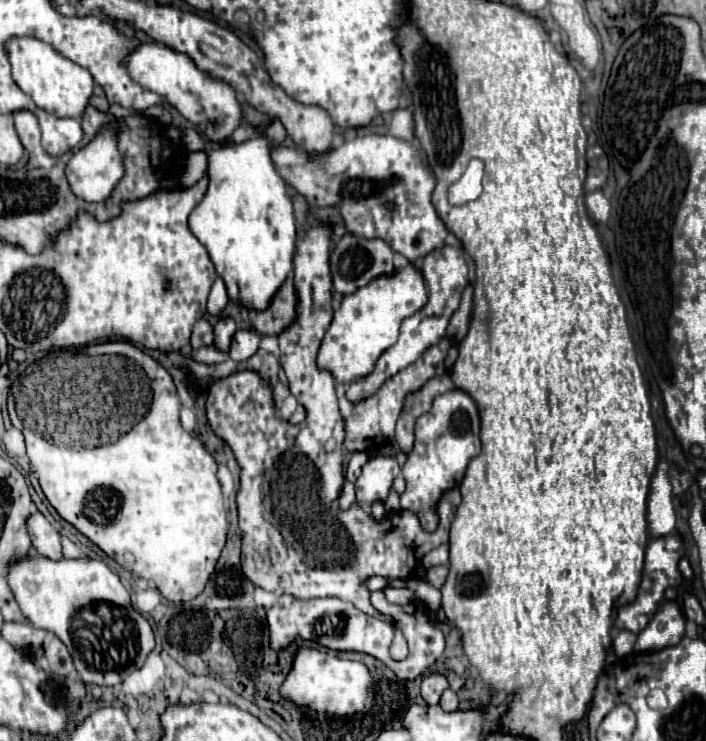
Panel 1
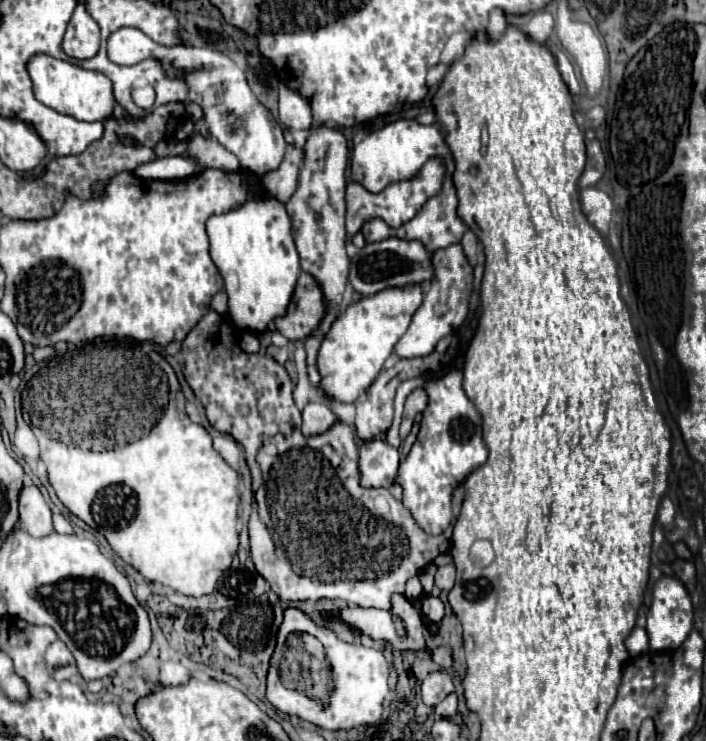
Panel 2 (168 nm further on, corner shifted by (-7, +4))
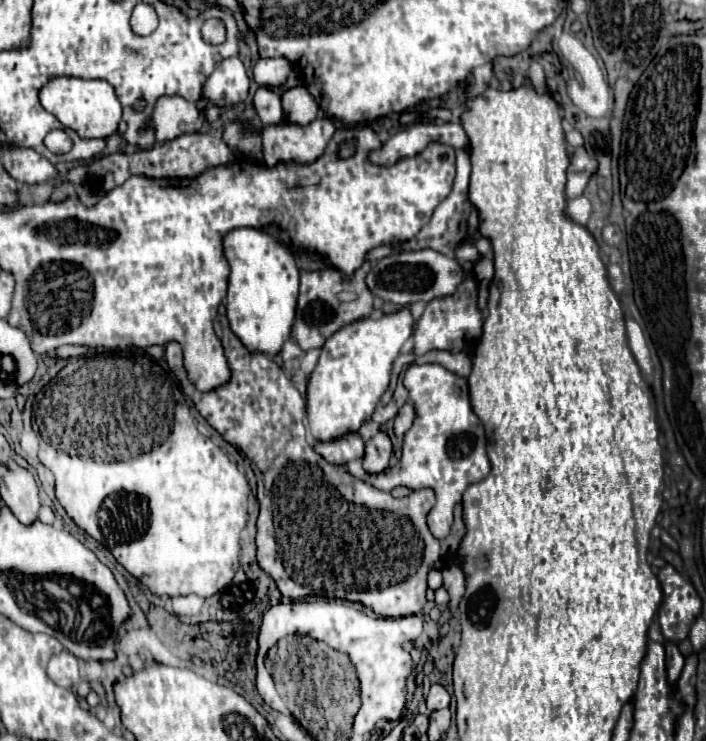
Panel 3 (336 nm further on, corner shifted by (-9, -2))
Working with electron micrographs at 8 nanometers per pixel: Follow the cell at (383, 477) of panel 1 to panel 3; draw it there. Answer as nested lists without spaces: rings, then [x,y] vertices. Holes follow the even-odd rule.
[[[376,432],[368,442],[366,442],[366,454],[364,454],[364,470],[370,474],[382,472],[388,468],[392,456],[392,442],[386,432]]]

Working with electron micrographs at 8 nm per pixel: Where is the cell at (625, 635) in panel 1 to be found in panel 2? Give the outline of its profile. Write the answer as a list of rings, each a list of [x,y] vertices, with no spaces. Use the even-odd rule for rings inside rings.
[[[636,626],[632,630],[632,634],[628,636],[628,640],[625,641],[625,645],[630,656],[638,656],[638,654],[648,652],[648,634],[646,634],[646,630]]]

